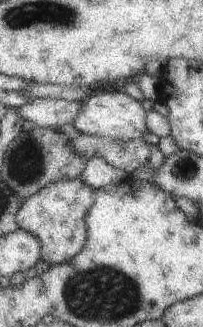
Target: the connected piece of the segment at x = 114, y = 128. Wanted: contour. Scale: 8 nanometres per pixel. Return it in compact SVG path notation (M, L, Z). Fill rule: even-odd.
M118 87L113 92L100 92L100 94L92 94L90 98L86 98L72 126L85 135L103 136L124 142L143 139L149 132L146 128L146 111L141 102L125 94Z

